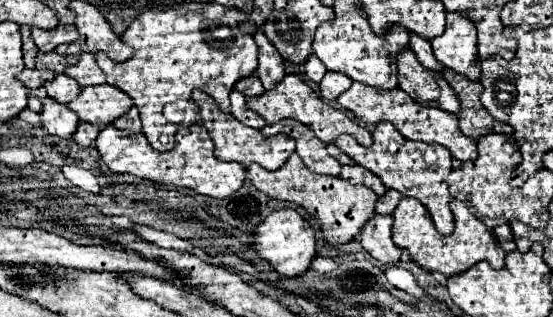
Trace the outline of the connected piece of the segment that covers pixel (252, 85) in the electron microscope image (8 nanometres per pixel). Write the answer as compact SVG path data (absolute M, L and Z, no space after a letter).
M248 76L248 78L244 78L244 80L238 80L238 82L234 84L234 88L236 88L238 92L246 94L246 96L258 96L258 94L264 92L264 86L260 84L260 78L258 78L258 76Z

